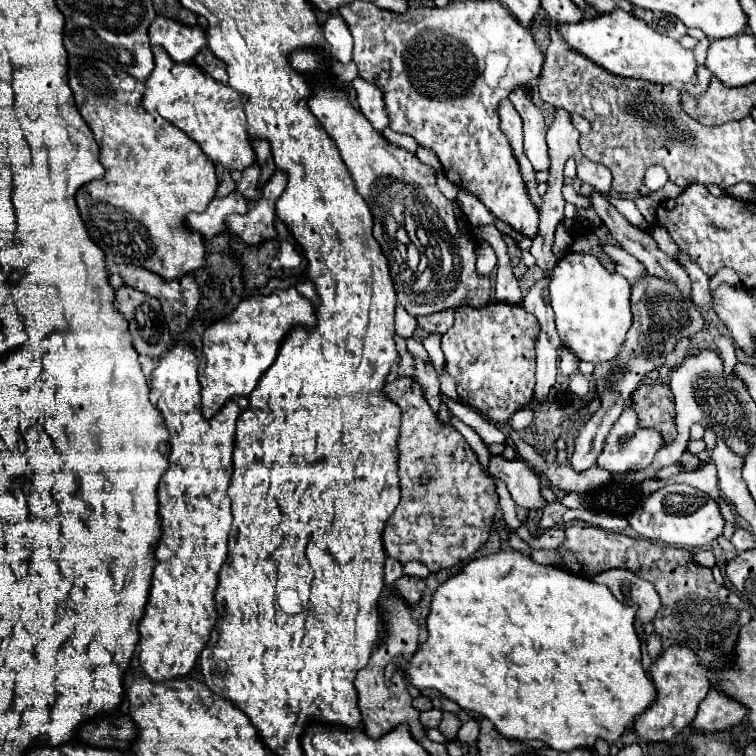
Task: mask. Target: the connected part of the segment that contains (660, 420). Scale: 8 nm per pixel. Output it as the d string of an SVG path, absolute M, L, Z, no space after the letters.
M642 384L632 394L632 410L638 414L640 428L652 428L662 434L664 444L674 442L674 400L666 400L668 386Z

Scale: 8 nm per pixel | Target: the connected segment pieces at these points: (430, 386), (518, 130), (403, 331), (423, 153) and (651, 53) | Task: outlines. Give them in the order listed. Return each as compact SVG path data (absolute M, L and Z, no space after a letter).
M412 356L412 360L414 360L414 380L422 386L424 398L428 400L432 410L438 412L442 402L440 402L440 386L438 386L436 368L434 368L432 360L422 360L418 356Z
M510 100L500 102L498 114L500 114L500 128L506 134L506 138L510 140L514 156L518 158L524 152L524 148L522 148L522 120L520 120L520 116L516 116L516 108L510 104Z
M402 306L396 308L396 332L402 336L402 338L410 338L412 332L416 328L416 318L410 316Z
M420 146L420 148L416 150L416 156L418 156L424 164L428 164L428 166L432 166L436 172L440 172L440 160L438 160L438 156L436 156L432 150Z
M612 10L608 14L600 14L592 20L582 20L578 24L562 24L560 30L570 48L578 50L580 54L616 76L670 84L678 88L686 84L698 84L692 50L682 48L678 40L654 32L646 22L638 20L630 12Z

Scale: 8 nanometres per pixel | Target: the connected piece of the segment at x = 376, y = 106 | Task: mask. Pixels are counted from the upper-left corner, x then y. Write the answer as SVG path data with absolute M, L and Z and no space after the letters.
M360 76L354 78L352 86L356 88L356 100L362 110L362 114L370 120L370 124L382 132L388 128L388 114L386 114L386 104L384 104L384 94L376 84L370 84L362 80Z

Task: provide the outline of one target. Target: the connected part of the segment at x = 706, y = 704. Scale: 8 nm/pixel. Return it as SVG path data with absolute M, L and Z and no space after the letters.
M712 686L708 696L700 702L698 714L692 722L692 726L700 732L724 732L724 730L740 724L740 720L746 716L746 712L748 712L748 708L744 704L740 704L732 696L724 694L716 686Z

